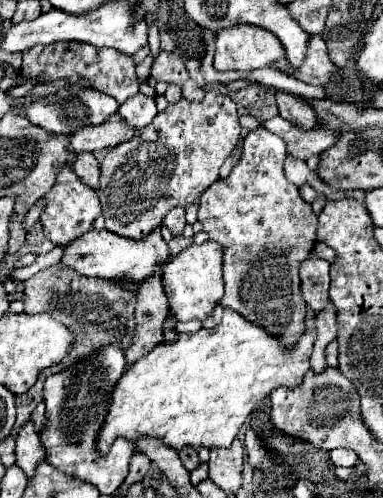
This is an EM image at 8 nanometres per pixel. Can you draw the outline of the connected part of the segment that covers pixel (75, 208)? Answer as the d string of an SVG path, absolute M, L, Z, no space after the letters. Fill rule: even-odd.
M64 166L64 170L58 174L50 194L46 194L46 198L42 198L44 202L44 210L40 214L40 222L44 226L44 234L48 240L52 240L54 244L66 246L68 242L72 242L74 238L82 236L86 230L92 228L92 222L100 216L100 202L98 202L98 192L90 190L90 186L86 186L70 166Z

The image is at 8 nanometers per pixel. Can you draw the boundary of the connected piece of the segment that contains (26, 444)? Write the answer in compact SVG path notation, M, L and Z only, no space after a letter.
M26 422L16 438L16 464L26 472L28 478L32 478L40 460L44 460L44 446L34 430L34 424Z

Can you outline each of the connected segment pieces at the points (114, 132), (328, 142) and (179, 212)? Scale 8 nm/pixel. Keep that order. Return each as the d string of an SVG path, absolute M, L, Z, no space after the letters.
M114 114L102 126L86 126L72 134L72 152L96 152L102 148L114 148L134 136L134 128L126 126L120 115Z
M280 116L266 120L264 128L280 136L288 146L288 152L300 160L306 160L312 154L320 154L322 150L334 146L334 138L338 138L334 130L322 130L322 126L318 124L314 126L314 130L298 130L298 126L286 122Z
M176 206L174 210L170 210L164 218L164 226L172 232L172 234L180 234L182 228L186 226L186 218L184 218L184 208L182 206Z

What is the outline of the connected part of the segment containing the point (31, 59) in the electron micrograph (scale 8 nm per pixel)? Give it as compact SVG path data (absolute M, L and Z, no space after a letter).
M54 42L54 44L38 44L26 50L20 72L24 76L44 74L44 82L54 82L54 80L78 82L88 88L110 94L122 104L126 98L138 94L138 76L134 72L134 66L136 64L132 56L112 48L96 48L82 42Z

